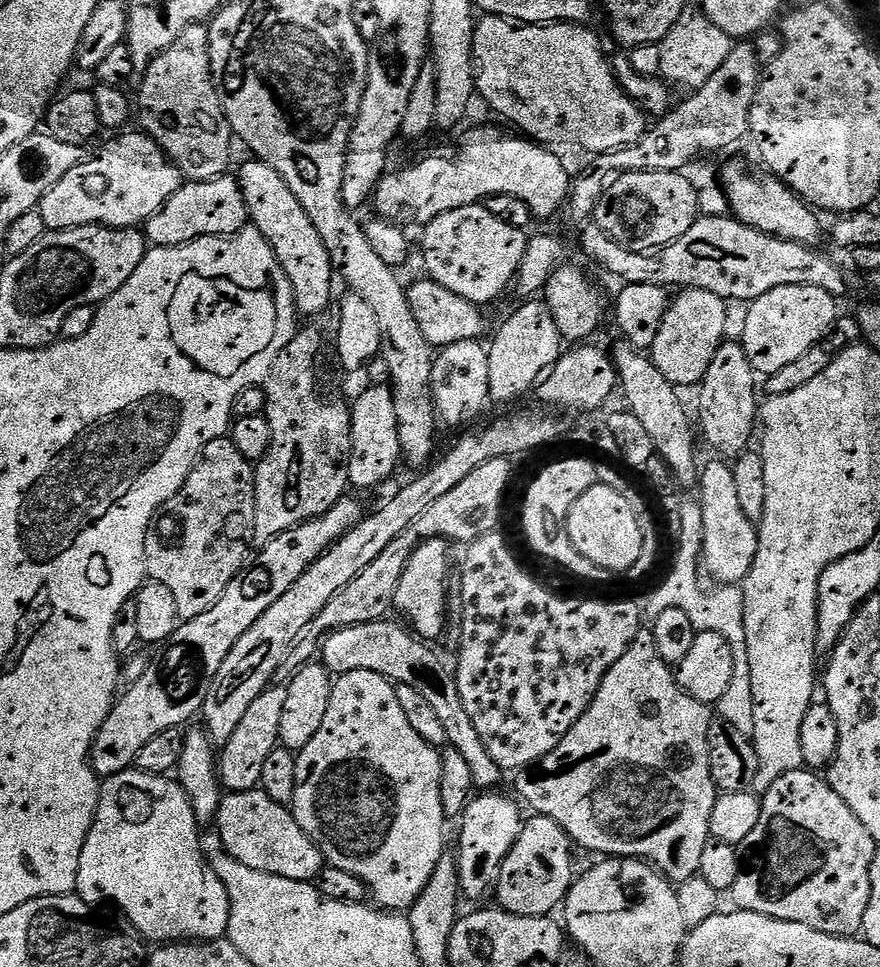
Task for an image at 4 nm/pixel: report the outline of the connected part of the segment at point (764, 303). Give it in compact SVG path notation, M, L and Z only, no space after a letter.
M778 286L778 290L751 301L744 316L742 343L753 370L765 377L773 376L782 366L806 354L810 346L821 343L836 324L836 304L837 297L818 290L818 286Z

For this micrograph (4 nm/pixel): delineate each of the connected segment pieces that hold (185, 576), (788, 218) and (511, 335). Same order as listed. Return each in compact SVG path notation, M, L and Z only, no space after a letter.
M221 438L204 445L196 465L190 470L182 490L170 498L154 514L146 534L146 573L155 583L166 586L174 594L181 621L206 614L230 586L249 559L247 540L253 539L252 527L256 513L256 473L253 465L234 446L231 438Z
M740 160L730 161L721 170L720 176L724 179L722 187L728 199L731 215L735 219L741 220L746 226L750 226L754 230L762 230L771 236L777 236L790 242L819 245L821 243L819 241L819 218L821 219L821 217L805 204L785 181L767 171L759 171L755 172L754 169L747 168Z
M532 298L521 304L524 305L517 312L512 312L505 318L504 325L497 330L492 344L487 345L490 397L495 403L497 400L500 404L508 404L511 400L526 395L532 387L533 391L562 355L562 337L547 303Z

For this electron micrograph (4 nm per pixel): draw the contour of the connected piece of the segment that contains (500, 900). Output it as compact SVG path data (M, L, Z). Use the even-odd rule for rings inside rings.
M529 815L523 821L520 837L514 842L510 854L502 862L500 872L494 885L495 903L501 909L515 916L551 917L552 911L563 905L564 899L572 889L574 871L572 872L572 840L554 822L545 816Z

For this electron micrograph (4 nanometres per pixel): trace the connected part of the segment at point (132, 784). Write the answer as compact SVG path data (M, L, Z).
M135 770L107 777L100 785L96 817L90 826L86 846L82 846L75 895L93 906L99 905L99 900L117 904L124 919L136 927L145 941L207 942L225 939L230 901L226 886L222 886L218 874L214 874L206 859L206 852L204 856L200 849L199 827L188 795L175 779Z

